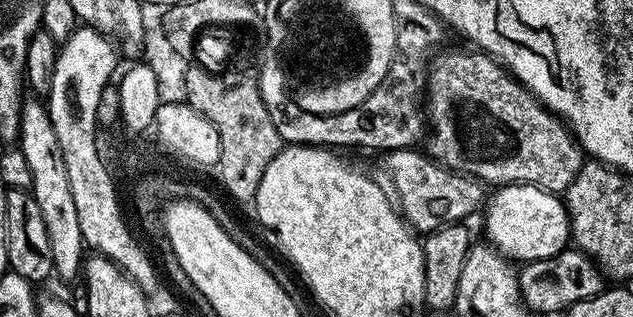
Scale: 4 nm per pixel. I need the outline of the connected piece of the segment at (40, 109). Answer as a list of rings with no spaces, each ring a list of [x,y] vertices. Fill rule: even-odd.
[[[24,99],[19,134],[18,147],[22,148],[25,158],[29,158],[29,170],[32,172],[29,191],[41,209],[45,230],[49,233],[49,247],[53,253],[53,266],[55,267],[54,275],[60,276],[63,280],[71,280],[78,272],[80,275],[84,267],[85,245],[79,219],[77,219],[76,204],[73,203],[72,191],[69,190],[68,171],[65,170],[60,143],[57,142],[56,131],[53,130],[47,105],[42,99]]]

